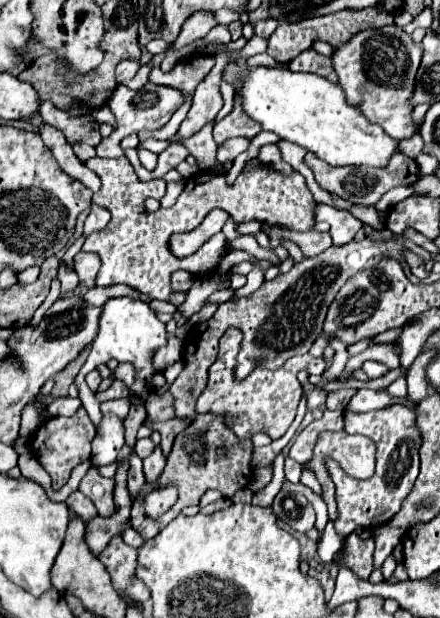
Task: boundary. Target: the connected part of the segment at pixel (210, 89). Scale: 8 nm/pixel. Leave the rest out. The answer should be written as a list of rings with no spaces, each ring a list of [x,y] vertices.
[[[241,36],[238,40],[231,44],[226,44],[225,50],[215,59],[215,65],[208,76],[198,84],[196,92],[194,92],[194,102],[192,108],[186,116],[186,120],[182,122],[178,134],[182,134],[182,138],[190,138],[194,136],[206,122],[210,122],[222,108],[222,96],[220,96],[220,84],[222,80],[222,72],[225,66],[230,63],[228,54],[233,51],[240,50],[245,46],[247,40]]]

